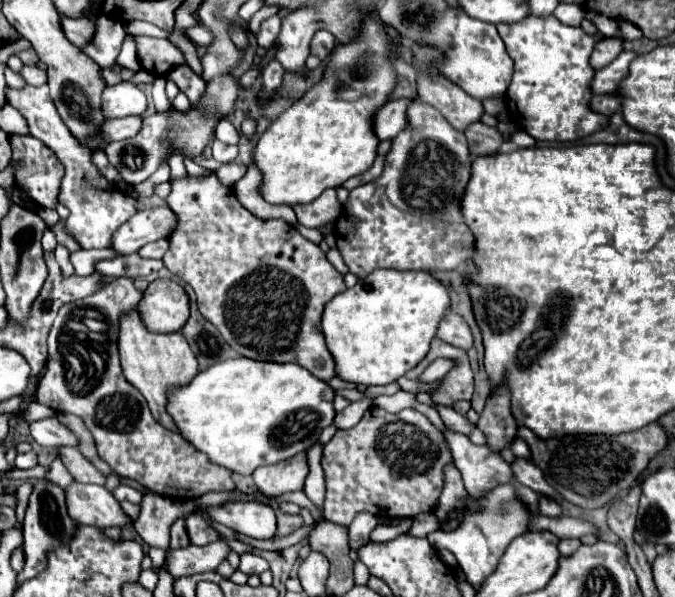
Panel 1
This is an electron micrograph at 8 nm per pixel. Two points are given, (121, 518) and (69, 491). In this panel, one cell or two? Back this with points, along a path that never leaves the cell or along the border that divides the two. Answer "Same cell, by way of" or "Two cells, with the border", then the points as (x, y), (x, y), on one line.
Same cell, by way of (108, 519), (91, 511)

